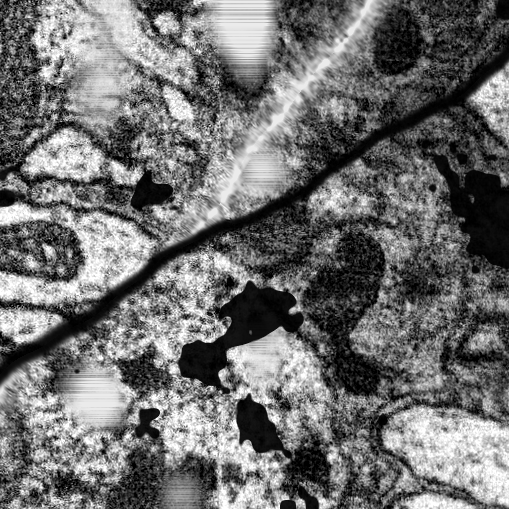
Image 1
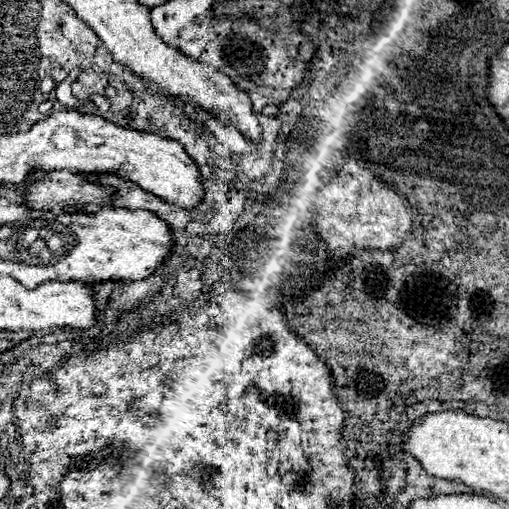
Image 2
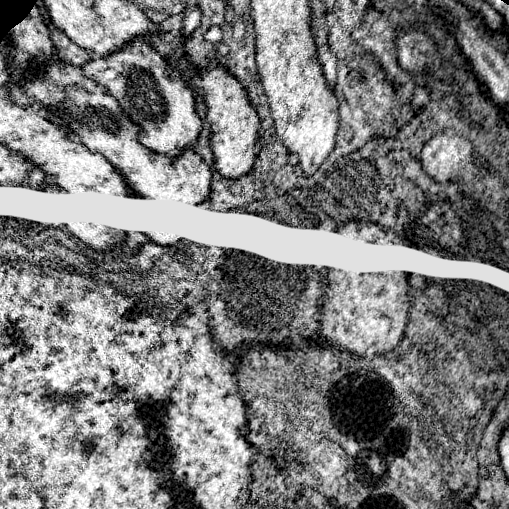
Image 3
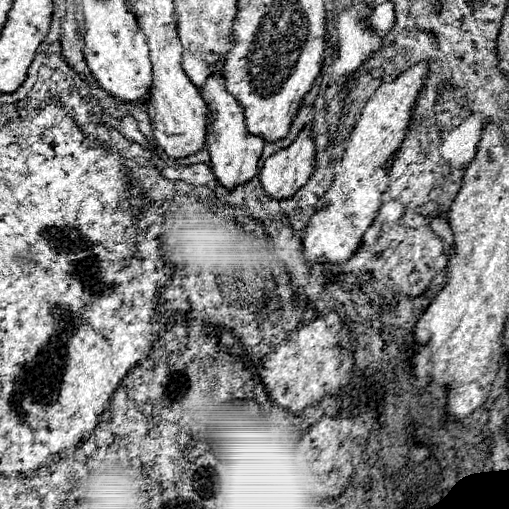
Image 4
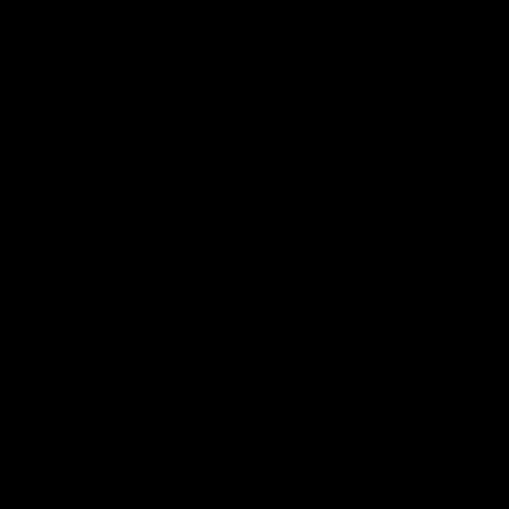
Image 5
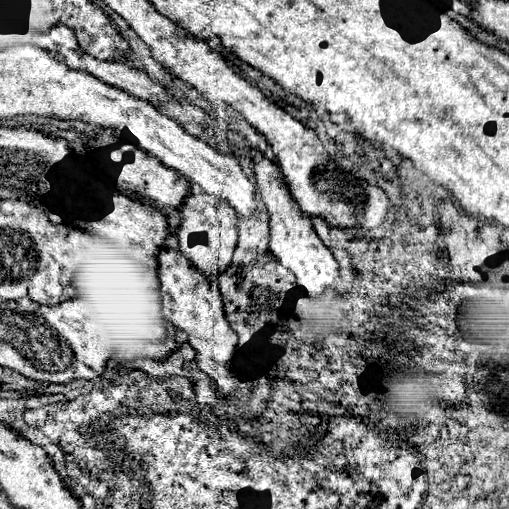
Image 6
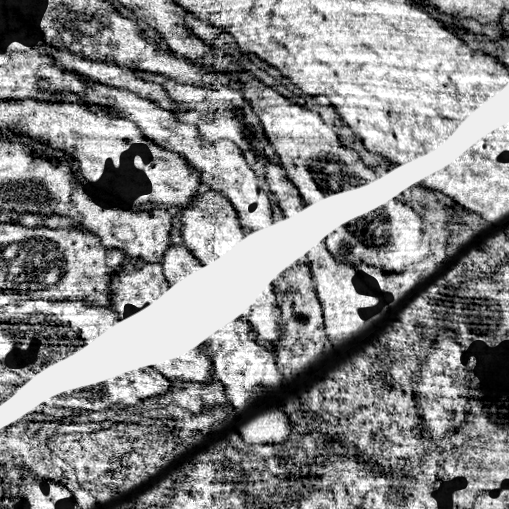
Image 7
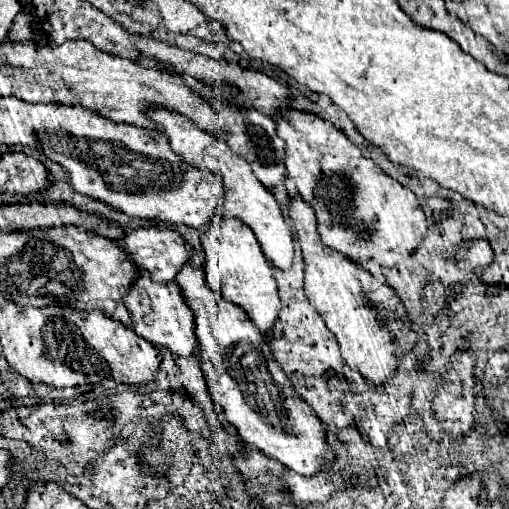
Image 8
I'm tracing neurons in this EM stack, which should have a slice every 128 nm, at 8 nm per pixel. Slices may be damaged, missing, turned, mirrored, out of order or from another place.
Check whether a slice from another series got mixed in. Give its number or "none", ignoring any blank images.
none

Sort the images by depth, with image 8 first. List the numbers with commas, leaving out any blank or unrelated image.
8, 7, 6, 4, 3, 2, 1

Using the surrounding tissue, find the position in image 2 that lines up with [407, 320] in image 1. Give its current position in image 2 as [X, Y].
[420, 332]

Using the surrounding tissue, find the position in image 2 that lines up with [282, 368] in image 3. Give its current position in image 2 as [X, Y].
[339, 309]

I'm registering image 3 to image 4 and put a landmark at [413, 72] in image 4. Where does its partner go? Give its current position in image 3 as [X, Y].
[259, 8]

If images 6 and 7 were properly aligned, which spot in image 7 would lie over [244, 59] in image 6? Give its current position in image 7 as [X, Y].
[247, 52]

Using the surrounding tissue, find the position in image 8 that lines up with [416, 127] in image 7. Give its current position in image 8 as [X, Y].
[415, 126]

